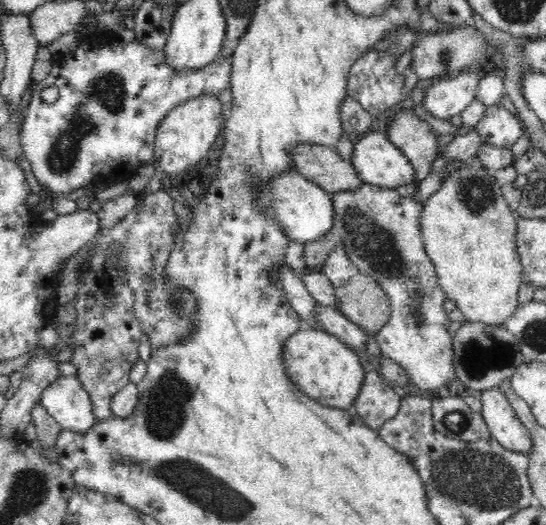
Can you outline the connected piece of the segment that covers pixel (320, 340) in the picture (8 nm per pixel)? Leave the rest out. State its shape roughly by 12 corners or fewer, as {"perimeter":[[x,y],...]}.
{"perimeter":[[309,327],[283,344],[300,392],[351,411],[364,380],[358,353]]}

